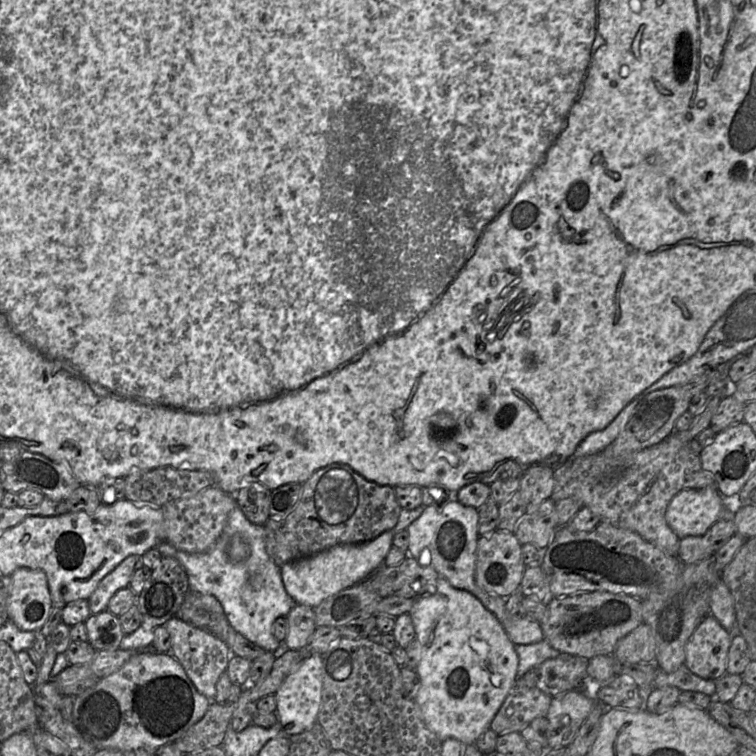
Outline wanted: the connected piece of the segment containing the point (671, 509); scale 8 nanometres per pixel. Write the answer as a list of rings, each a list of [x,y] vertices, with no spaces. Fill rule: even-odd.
[[[684,489],[670,501],[665,518],[679,539],[702,536],[720,518],[725,501],[718,489]]]

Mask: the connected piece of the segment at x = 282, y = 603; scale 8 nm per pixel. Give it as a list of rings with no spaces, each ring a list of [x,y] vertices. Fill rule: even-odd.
[[[235,506],[228,514],[221,536],[207,552],[187,553],[177,550],[165,541],[158,543],[155,548],[160,552],[162,557],[173,557],[184,567],[188,576],[190,592],[213,595],[221,603],[229,623],[238,633],[267,652],[281,651],[283,643],[278,641],[273,635],[273,623],[278,617],[287,617],[296,603],[285,590],[281,567],[276,565],[267,553],[264,525],[257,525],[250,522],[241,508]],[[234,535],[242,536],[250,546],[249,556],[241,562],[232,562],[227,557],[227,548]]]

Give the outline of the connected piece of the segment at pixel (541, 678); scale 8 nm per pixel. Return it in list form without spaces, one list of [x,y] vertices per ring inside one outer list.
[[[567,653],[545,660],[537,667],[538,680],[535,687],[552,697],[578,690],[587,677],[588,660]]]

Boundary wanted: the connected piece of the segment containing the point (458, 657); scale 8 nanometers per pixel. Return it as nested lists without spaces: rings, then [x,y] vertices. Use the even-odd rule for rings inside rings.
[[[439,577],[437,590],[431,596],[415,599],[409,612],[416,640],[421,645],[421,660],[415,670],[419,689],[416,706],[426,726],[441,740],[456,739],[464,744],[474,744],[489,729],[490,723],[517,680],[518,654],[501,623],[474,595],[453,587],[444,577]]]

